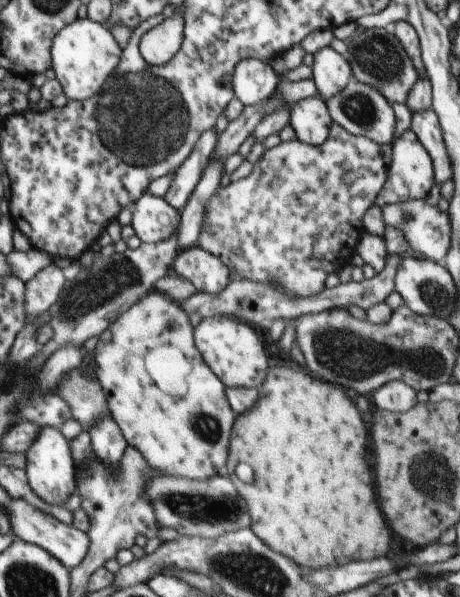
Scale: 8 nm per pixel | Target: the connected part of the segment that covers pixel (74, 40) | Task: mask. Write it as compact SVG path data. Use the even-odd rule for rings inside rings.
M88 17L77 18L65 26L53 38L51 46L52 68L62 85L63 93L73 101L85 101L97 96L103 84L118 71L122 51L111 30Z

